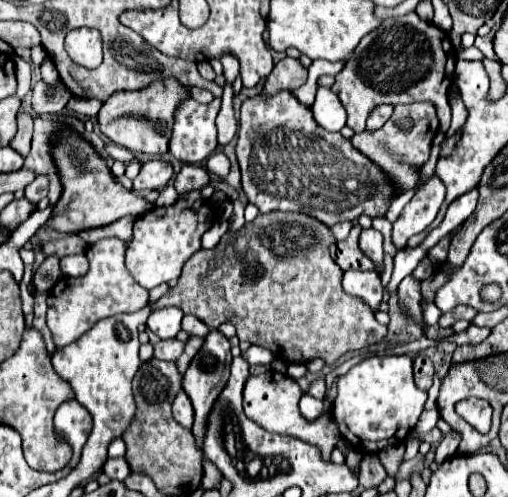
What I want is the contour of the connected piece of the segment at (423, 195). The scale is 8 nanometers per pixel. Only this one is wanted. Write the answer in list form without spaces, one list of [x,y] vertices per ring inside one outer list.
[[[416,167],[414,171],[418,175],[416,193],[392,225],[392,243],[394,245],[406,245],[406,241],[412,235],[424,231],[434,221],[434,217],[445,199],[446,187],[436,177],[436,173],[428,179],[424,179],[422,167]]]

